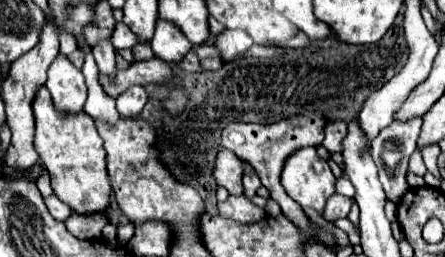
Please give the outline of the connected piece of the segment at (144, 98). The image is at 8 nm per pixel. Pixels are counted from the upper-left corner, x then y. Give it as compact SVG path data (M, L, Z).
M130 86L128 90L124 90L118 98L116 98L116 108L122 116L134 118L142 112L144 104L148 102L148 94L144 90L144 86Z

